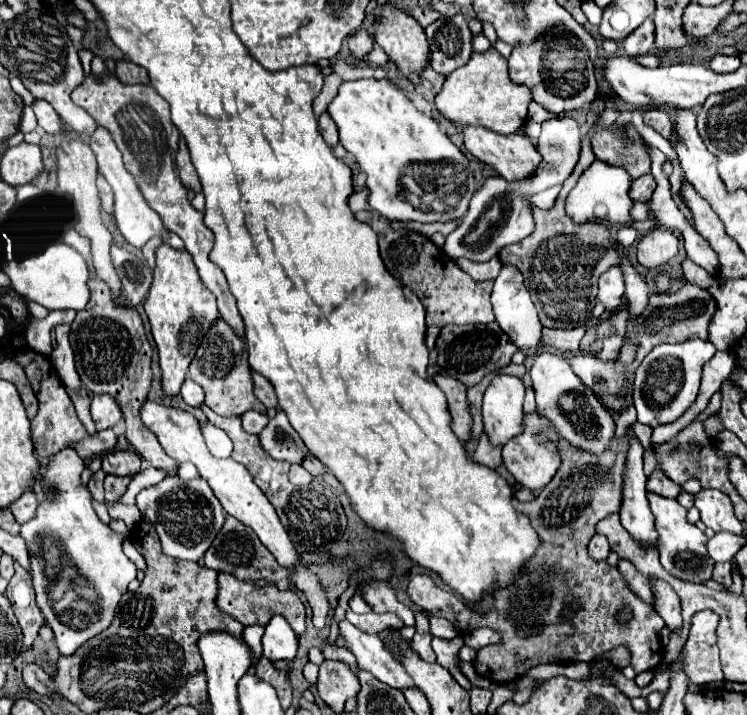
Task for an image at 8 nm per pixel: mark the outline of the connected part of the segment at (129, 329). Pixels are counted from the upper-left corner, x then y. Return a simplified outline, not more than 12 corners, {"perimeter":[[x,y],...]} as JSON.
{"perimeter":[[104,281],[76,313],[70,345],[90,393],[120,403],[126,439],[144,463],[178,463],[140,421],[152,347],[136,309]]}

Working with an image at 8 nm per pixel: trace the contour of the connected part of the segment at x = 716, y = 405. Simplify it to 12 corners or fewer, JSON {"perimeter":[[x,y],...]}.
{"perimeter":[[714,393],[708,407],[696,417],[695,421],[704,421],[719,411],[722,394]]}

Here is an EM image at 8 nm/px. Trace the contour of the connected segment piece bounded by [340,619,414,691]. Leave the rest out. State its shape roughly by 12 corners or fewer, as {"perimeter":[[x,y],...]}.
{"perimeter":[[340,621],[340,635],[370,671],[394,689],[414,687],[378,635]]}

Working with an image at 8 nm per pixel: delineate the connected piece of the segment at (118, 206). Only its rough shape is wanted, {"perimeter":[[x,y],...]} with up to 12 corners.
{"perimeter":[[108,129],[90,137],[98,169],[114,189],[116,223],[134,247],[164,225],[144,201]]}

